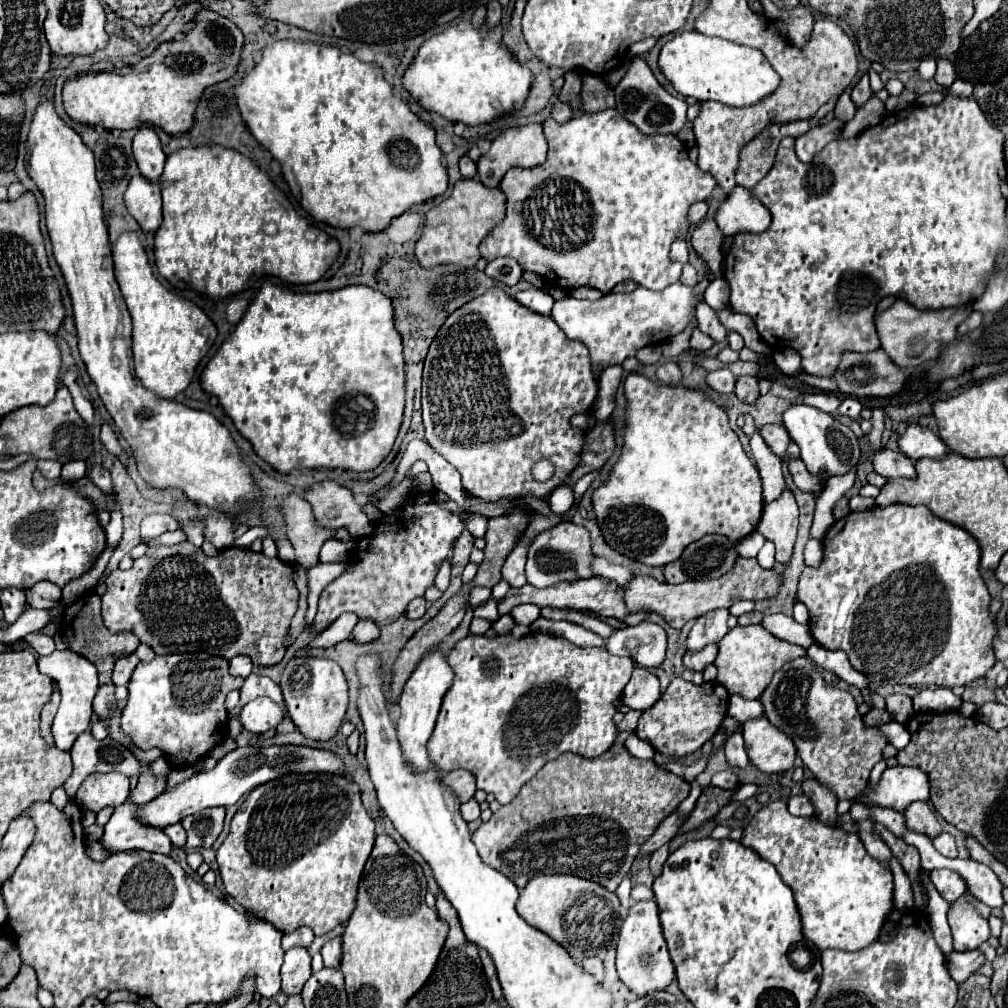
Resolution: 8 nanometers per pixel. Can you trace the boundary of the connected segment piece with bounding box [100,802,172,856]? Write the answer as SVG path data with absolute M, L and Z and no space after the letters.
M120 804L116 806L112 818L106 824L104 836L100 838L100 844L110 852L124 852L124 850L148 850L148 852L160 852L170 856L172 842L170 838L156 828L144 826L136 820L136 804Z

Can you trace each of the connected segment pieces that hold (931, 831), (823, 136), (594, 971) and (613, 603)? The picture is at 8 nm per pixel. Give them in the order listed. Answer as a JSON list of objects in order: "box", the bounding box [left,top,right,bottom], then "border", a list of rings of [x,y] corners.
[{"box":[904,802,942,838],"border":[[[926,802],[910,804],[908,810],[904,810],[904,816],[906,816],[906,824],[910,830],[922,832],[930,838],[936,838],[936,834],[942,832],[942,826],[936,820],[936,814],[930,810],[930,806]]]},{"box":[796,120,844,162],"border":[[[832,120],[824,126],[812,126],[806,134],[796,138],[796,156],[802,162],[810,162],[832,138],[836,138],[844,128],[844,122]]]},{"box":[582,958,604,980],"border":[[[584,958],[582,962],[582,968],[586,968],[592,976],[596,976],[596,980],[602,980],[602,976],[604,976],[604,966],[602,966],[602,960],[600,958]]]},{"box":[498,578,650,624],"border":[[[588,578],[588,580],[578,580],[574,584],[568,584],[568,582],[562,582],[562,584],[556,584],[556,586],[548,586],[544,590],[534,590],[532,586],[526,586],[526,588],[520,588],[516,590],[514,594],[506,594],[500,602],[498,602],[498,614],[504,616],[504,614],[510,614],[512,608],[520,606],[520,604],[536,604],[540,608],[544,606],[554,606],[554,608],[574,608],[574,610],[590,610],[590,612],[596,612],[600,616],[606,616],[606,618],[616,618],[624,624],[638,624],[638,622],[644,622],[648,620],[650,612],[648,610],[640,610],[636,614],[628,612],[626,610],[626,602],[624,602],[624,592],[622,592],[622,586],[618,586],[616,582],[612,580],[606,580],[606,578]]]}]

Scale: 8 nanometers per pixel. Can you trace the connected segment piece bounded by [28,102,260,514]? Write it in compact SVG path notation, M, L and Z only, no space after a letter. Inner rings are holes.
M44 102L38 106L30 134L28 134L28 174L44 194L46 202L46 226L48 234L54 246L54 258L60 264L68 292L74 304L74 320L78 330L78 348L80 356L86 364L86 370L92 378L92 382L98 388L98 394L114 418L114 424L120 428L122 436L128 440L134 460L138 464L140 476L156 486L156 488L180 488L190 500L202 502L208 508L214 510L238 510L238 500L246 498L248 508L240 514L254 514L260 504L260 492L250 476L248 466L244 464L244 458L238 452L236 442L232 440L230 432L208 412L192 410L180 402L166 400L156 396L154 392L146 390L142 382L134 374L134 362L132 362L132 324L130 324L130 312L126 310L124 298L120 294L118 282L114 278L114 264L112 264L112 252L108 242L108 230L102 216L102 192L94 174L94 154L92 150L82 142L82 138L66 126L60 116L54 110L52 102Z

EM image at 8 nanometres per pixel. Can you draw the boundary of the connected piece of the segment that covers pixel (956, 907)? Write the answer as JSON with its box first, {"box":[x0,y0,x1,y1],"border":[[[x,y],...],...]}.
{"box":[948,896,990,952],"border":[[[968,896],[950,904],[948,924],[952,928],[952,948],[956,952],[974,950],[990,938],[988,920],[976,912],[974,904],[968,902]]]}

